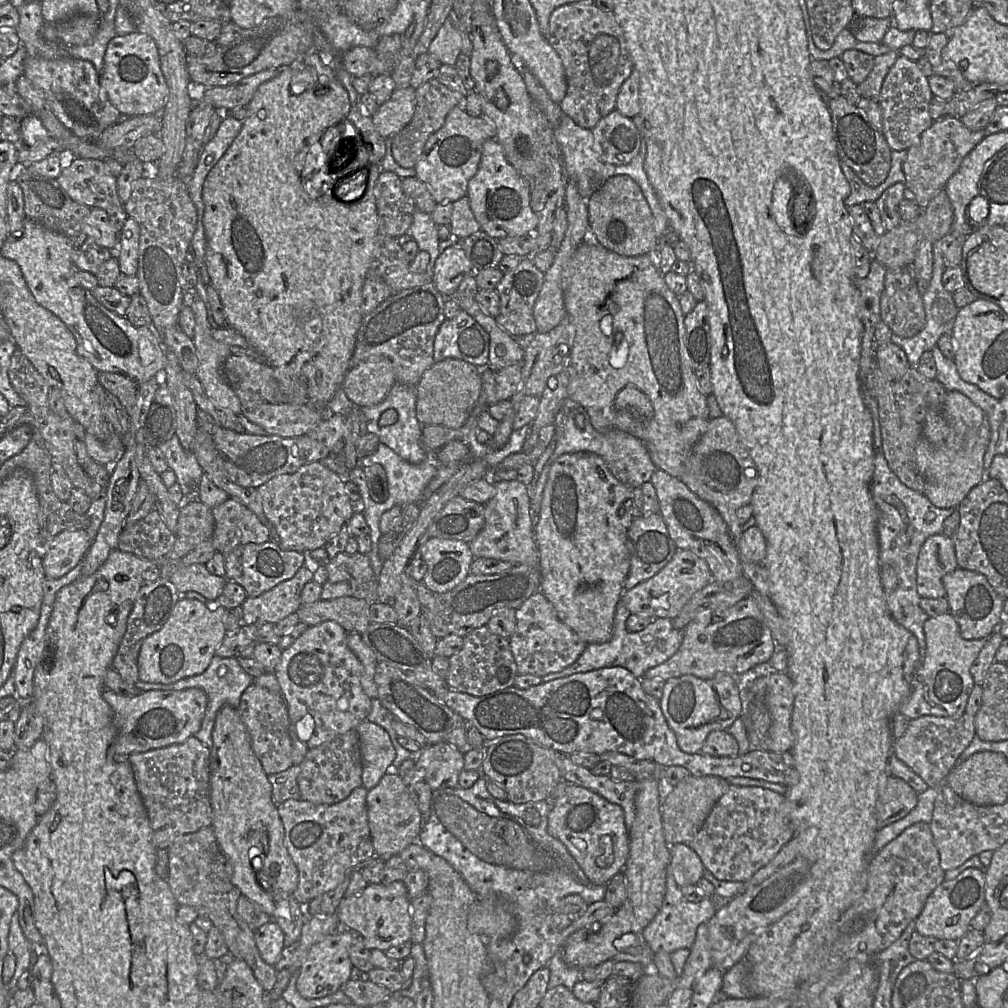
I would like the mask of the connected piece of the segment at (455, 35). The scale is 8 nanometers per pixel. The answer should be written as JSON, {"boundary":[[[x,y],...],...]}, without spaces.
{"boundary":[[[446,19],[428,47],[428,53],[440,64],[454,66],[461,52],[461,36],[450,19]]]}

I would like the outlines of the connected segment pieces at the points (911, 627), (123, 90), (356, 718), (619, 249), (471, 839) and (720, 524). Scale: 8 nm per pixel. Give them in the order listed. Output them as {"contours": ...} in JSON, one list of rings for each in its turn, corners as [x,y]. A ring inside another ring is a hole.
{"contours":[[[[873,419],[873,446],[874,446],[874,472],[873,472],[873,476],[872,476],[871,484],[870,484],[870,492],[871,492],[871,496],[873,498],[873,501],[877,507],[877,510],[878,510],[877,535],[878,535],[878,542],[879,542],[880,579],[881,579],[881,583],[883,586],[883,590],[884,590],[887,608],[888,608],[890,614],[892,615],[892,617],[899,624],[904,626],[907,630],[909,630],[911,633],[913,633],[916,636],[916,638],[918,640],[918,644],[919,644],[919,651],[920,651],[921,663],[922,663],[922,658],[924,657],[925,651],[926,651],[926,639],[925,639],[923,625],[924,625],[925,621],[930,616],[921,608],[921,606],[920,606],[921,596],[917,592],[916,567],[917,567],[918,556],[919,556],[920,549],[921,549],[922,545],[924,544],[924,542],[926,541],[926,539],[932,535],[941,533],[945,519],[948,518],[955,511],[955,508],[936,507],[929,501],[929,499],[924,494],[919,493],[915,490],[912,490],[911,488],[907,487],[905,484],[903,484],[900,481],[900,479],[897,477],[897,475],[890,469],[890,467],[885,459],[883,449],[882,449],[882,436],[881,436],[880,421],[879,420],[874,421],[874,419]]],[[[138,31],[116,35],[106,49],[100,87],[105,98],[123,117],[160,114],[168,97],[168,85],[155,41]]],[[[335,621],[308,627],[293,644],[282,651],[281,659],[273,672],[287,705],[291,731],[297,732],[299,739],[306,742],[309,750],[332,741],[338,735],[356,730],[361,722],[367,720],[371,711],[372,699],[365,694],[360,682],[364,667],[348,647],[347,634]]],[[[627,175],[606,179],[588,198],[589,239],[605,249],[626,257],[658,250],[655,219],[639,185]]],[[[481,773],[481,777],[470,788],[458,786],[433,791],[429,815],[425,817],[418,843],[445,859],[461,874],[476,896],[488,901],[503,900],[517,917],[518,928],[511,937],[487,939],[486,949],[493,970],[482,979],[490,998],[510,1007],[515,994],[537,970],[547,966],[552,957],[560,953],[570,936],[568,927],[561,931],[551,928],[551,909],[554,903],[571,894],[580,895],[587,905],[602,901],[605,899],[606,885],[590,882],[566,846],[549,834],[550,800],[523,804],[502,801],[491,795],[487,781],[488,777]],[[524,955],[530,956],[529,963],[524,963]]],[[[656,468],[651,478],[662,516],[671,539],[679,550],[688,550],[703,559],[711,572],[711,581],[725,583],[743,576],[736,542],[720,513],[700,499],[680,479]]]]}

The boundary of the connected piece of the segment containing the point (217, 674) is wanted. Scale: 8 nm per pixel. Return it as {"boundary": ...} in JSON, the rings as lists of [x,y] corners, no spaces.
{"boundary":[[[215,654],[208,668],[201,674],[185,677],[181,680],[169,684],[151,683],[138,680],[135,686],[141,691],[150,691],[150,690],[178,691],[192,687],[198,687],[205,690],[205,692],[208,695],[208,704],[205,711],[205,715],[202,720],[201,727],[194,734],[194,736],[198,738],[201,742],[203,742],[207,747],[212,749],[213,746],[212,731],[214,728],[217,712],[225,704],[238,709],[243,693],[253,682],[254,677],[252,677],[242,668],[242,666],[239,663],[239,658],[237,656],[221,657]]]}

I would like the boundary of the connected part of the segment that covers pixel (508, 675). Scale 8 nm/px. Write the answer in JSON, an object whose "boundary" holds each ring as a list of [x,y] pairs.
{"boundary":[[[486,625],[466,635],[462,649],[449,658],[449,663],[447,687],[473,696],[486,696],[512,687],[518,675],[509,639],[492,633]]]}

